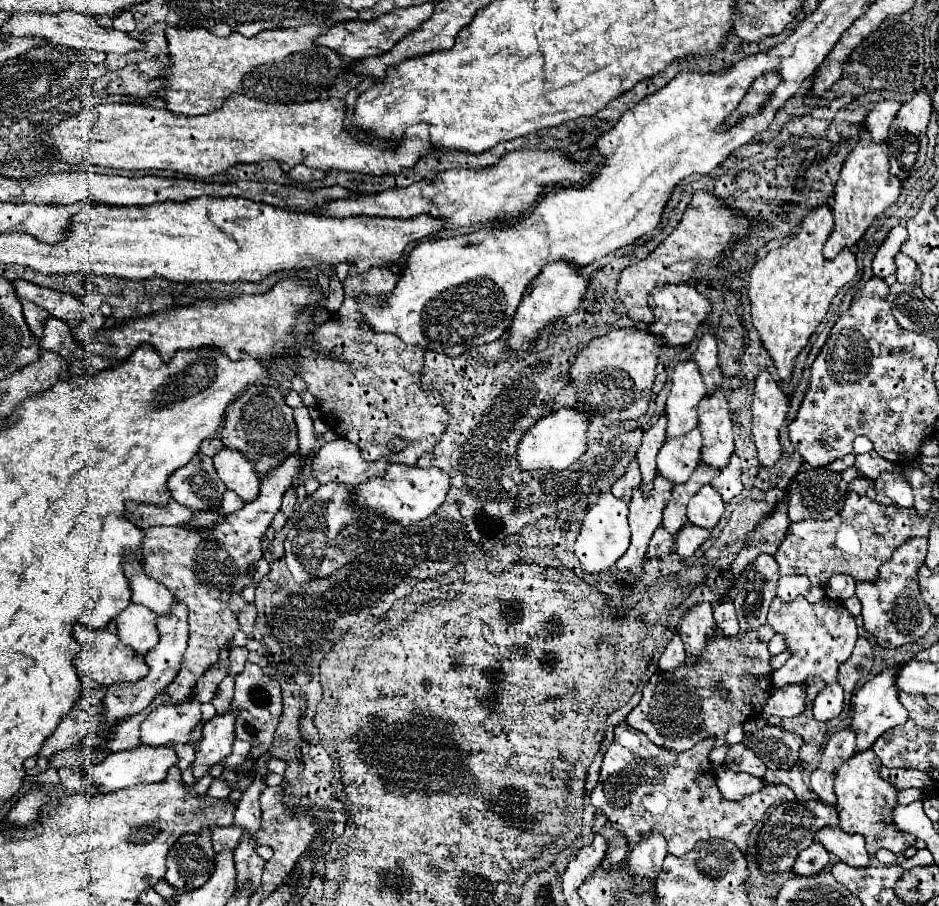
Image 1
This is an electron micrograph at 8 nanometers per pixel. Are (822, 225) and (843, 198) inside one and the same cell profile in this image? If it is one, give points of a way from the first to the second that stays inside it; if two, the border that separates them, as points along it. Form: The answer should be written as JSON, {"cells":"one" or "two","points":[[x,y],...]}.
{"cells":"two","points":[[828,203],[832,208],[834,216],[834,228],[824,245],[824,257],[826,259],[835,259],[842,249],[854,249]]}

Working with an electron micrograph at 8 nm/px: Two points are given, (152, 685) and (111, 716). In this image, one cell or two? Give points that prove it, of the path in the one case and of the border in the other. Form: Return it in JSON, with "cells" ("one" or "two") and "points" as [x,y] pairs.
{"cells":"one","points":[[130,710]]}

